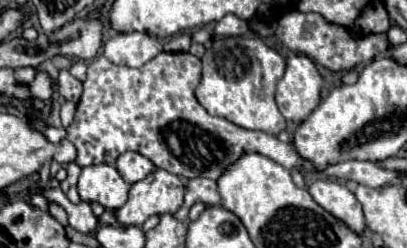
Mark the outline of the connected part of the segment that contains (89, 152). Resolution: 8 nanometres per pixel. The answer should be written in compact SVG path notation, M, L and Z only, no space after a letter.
M159 53L157 57L153 57L149 63L145 63L139 69L113 65L107 57L99 55L97 59L89 63L87 79L83 83L83 95L77 103L75 119L67 127L67 139L77 149L75 163L79 167L87 167L89 163L115 165L121 153L137 151L143 157L151 159L155 167L165 169L173 175L185 177L185 179L193 179L193 177L219 179L219 175L225 171L225 167L229 167L229 163L237 161L245 151L253 151L277 161L285 169L299 167L305 171L313 171L313 165L303 161L293 149L293 145L281 143L275 135L241 129L239 125L225 121L225 117L209 115L195 99L195 87L199 85L199 81L201 81L201 59L197 59L191 53Z

